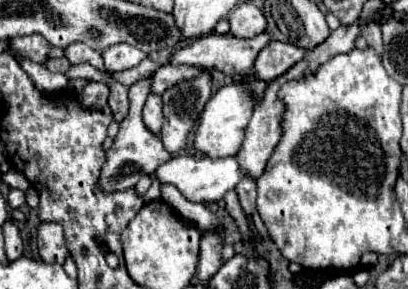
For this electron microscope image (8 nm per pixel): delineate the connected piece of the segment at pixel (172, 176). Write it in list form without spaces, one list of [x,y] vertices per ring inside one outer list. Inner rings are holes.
[[[178,156],[178,158],[168,160],[164,166],[160,166],[154,172],[154,176],[160,184],[174,184],[186,200],[198,202],[198,204],[220,202],[224,198],[224,194],[228,190],[232,190],[244,178],[244,174],[240,174],[240,166],[236,162],[236,156],[220,158],[220,160],[210,160],[204,156]]]

